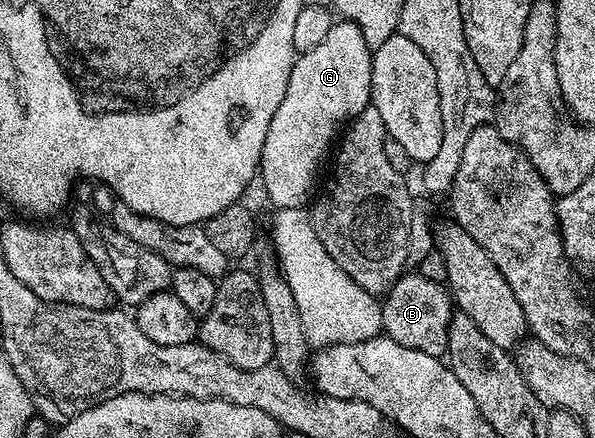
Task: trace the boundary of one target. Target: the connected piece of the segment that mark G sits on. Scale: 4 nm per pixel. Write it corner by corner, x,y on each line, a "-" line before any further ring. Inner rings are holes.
340,19
317,46
302,53
291,67
285,98
281,98
281,106
277,106
273,122
269,122
269,134
265,134
258,171
276,209
302,208
308,203
316,187
315,175
323,159
326,156
328,159
329,149
336,143
341,129
371,104
372,51
365,46
357,25
352,20

